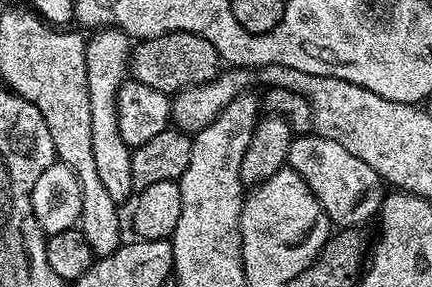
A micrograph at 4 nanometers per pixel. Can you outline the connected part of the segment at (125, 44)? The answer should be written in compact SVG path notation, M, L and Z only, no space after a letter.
M101 27L86 41L88 110L92 110L92 154L96 154L96 171L100 173L108 195L120 206L125 205L125 200L129 201L136 192L132 182L132 149L124 142L124 138L120 138L120 122L116 114L118 91L128 79L131 51L130 37L119 28Z

